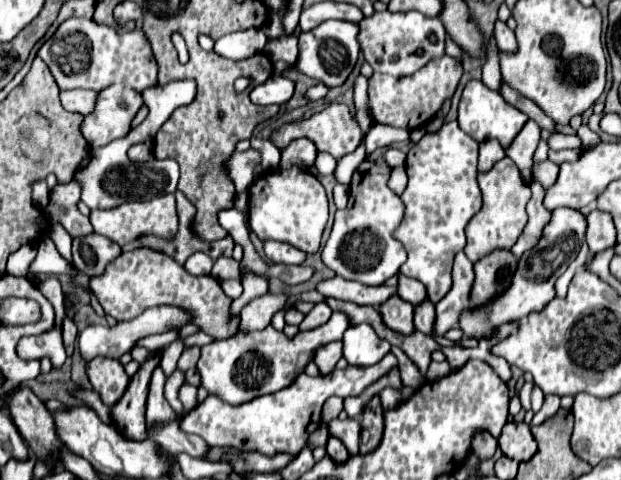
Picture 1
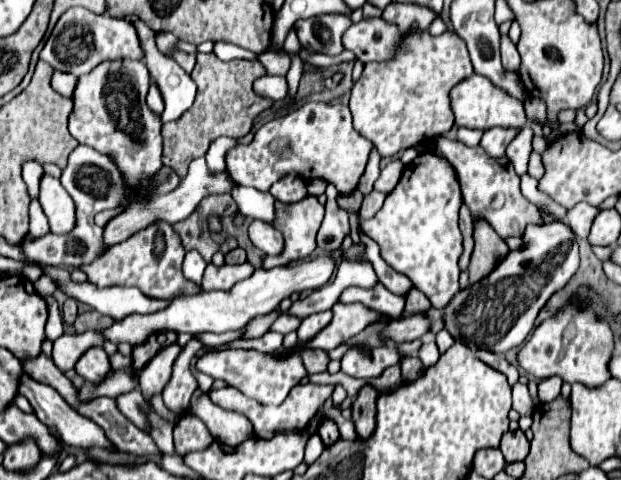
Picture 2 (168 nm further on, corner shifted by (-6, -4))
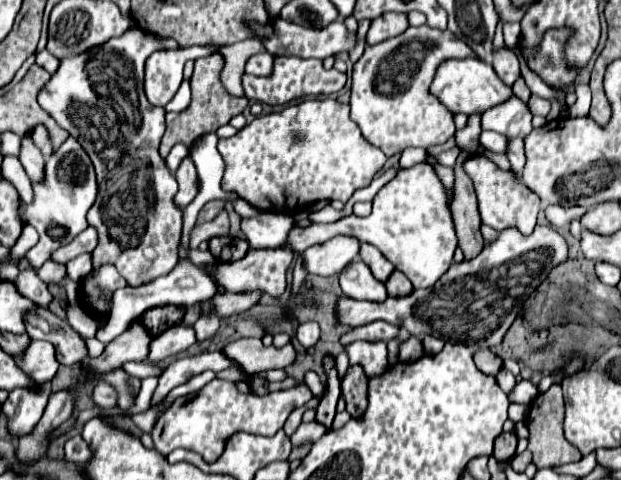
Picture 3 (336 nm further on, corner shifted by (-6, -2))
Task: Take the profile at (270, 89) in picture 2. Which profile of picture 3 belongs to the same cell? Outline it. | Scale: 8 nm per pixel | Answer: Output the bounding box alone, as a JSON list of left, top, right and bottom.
[246,54,274,76]

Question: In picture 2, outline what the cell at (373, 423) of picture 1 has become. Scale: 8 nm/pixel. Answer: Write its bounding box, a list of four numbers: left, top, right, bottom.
[352,384,378,438]

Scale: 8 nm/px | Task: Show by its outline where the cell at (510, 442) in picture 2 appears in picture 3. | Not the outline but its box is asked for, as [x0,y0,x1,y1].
[494,432,518,462]

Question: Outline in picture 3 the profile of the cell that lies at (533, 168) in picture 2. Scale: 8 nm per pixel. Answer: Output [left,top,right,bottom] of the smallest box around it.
[508,138,526,172]

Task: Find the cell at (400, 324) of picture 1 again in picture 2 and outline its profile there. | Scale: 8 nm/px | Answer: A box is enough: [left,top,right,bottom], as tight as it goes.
[340,284,404,318]

